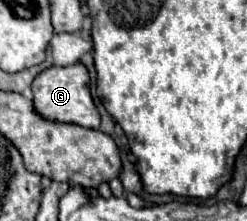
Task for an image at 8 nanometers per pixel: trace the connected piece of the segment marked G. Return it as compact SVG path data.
M74 63L68 67L50 67L42 71L32 81L32 93L34 93L34 111L46 119L56 123L76 123L80 127L98 129L100 127L100 115L96 111L96 105L90 95L90 77L88 69L82 63Z

